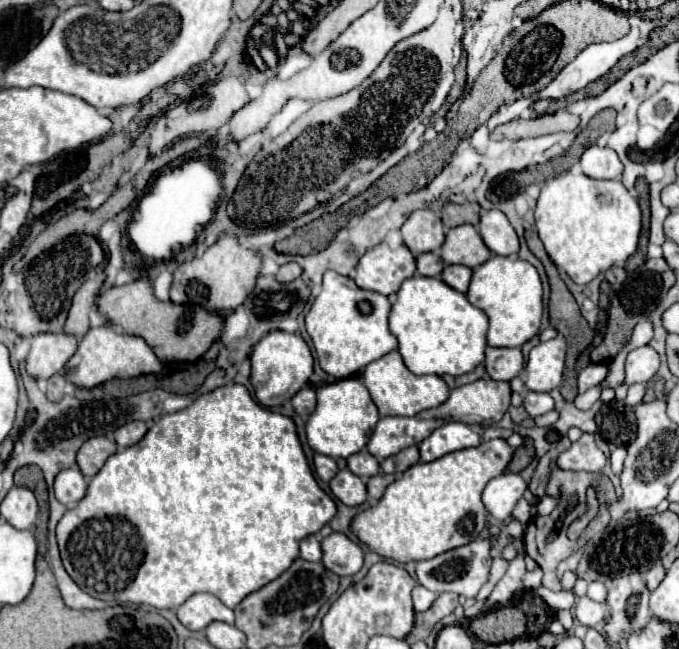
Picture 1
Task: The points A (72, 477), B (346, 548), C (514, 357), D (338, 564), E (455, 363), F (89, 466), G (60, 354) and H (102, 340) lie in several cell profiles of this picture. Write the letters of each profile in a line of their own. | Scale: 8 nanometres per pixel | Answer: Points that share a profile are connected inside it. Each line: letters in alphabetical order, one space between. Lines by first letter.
A
B D
C
E
F
G
H

